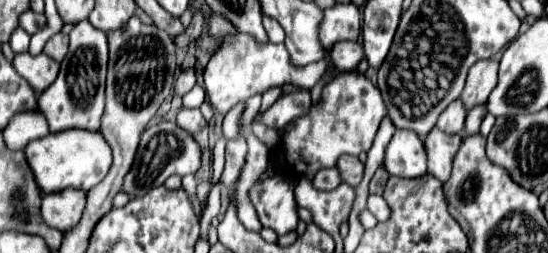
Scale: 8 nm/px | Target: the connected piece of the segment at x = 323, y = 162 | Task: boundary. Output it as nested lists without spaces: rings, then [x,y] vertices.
[[[344,73],[322,89],[322,101],[318,107],[310,107],[306,117],[294,119],[282,133],[284,157],[294,173],[304,173],[310,179],[318,169],[334,167],[340,155],[368,153],[378,133],[380,121],[386,117],[386,105],[376,85],[364,75]]]

